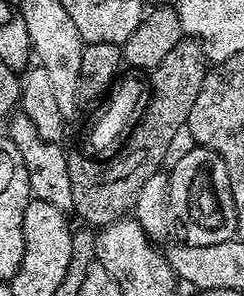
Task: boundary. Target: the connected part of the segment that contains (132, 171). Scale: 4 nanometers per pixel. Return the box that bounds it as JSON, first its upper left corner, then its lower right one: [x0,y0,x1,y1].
[68,39,207,227]

